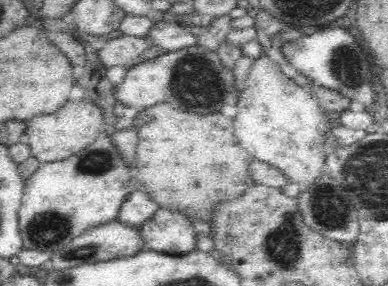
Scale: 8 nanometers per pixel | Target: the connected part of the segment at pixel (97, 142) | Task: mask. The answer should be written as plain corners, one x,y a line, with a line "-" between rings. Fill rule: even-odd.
103,129
89,146
66,159
42,162
38,171
25,179
19,210
23,246
53,253
87,229
118,220
122,205
136,190
135,173
135,163
122,154
110,129

